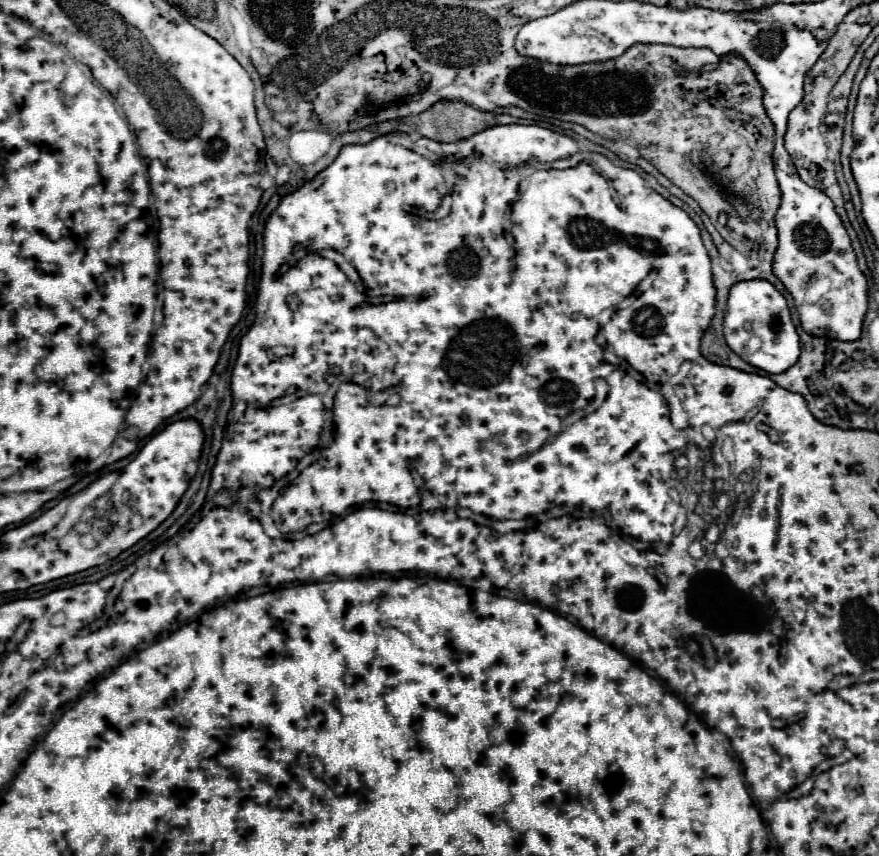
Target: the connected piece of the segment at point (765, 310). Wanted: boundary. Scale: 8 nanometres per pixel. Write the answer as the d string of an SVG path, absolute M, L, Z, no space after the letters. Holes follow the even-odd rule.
M748 280L732 286L728 296L728 310L724 318L724 338L728 346L736 354L740 354L748 364L768 374L786 372L786 368L794 366L800 356L800 342L798 342L796 328L790 320L786 298L766 280ZM752 326L754 326L754 332L752 332ZM752 336L758 336L762 340L762 346L750 354L746 352L746 346Z

